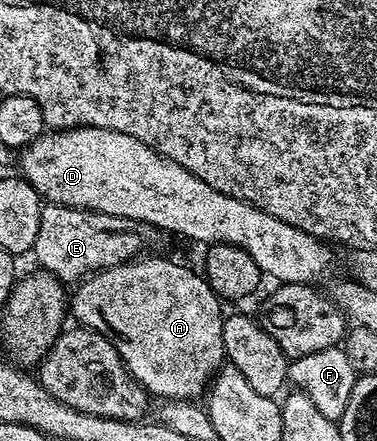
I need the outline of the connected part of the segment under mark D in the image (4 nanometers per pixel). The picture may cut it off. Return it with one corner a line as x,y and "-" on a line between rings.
76,126
72,130
44,132
32,144
21,147
20,162
21,158
21,177
30,182
32,188
36,188
38,195
47,203
95,210
98,214
126,218
131,224
147,222
150,226
183,234
194,242
202,242
201,244
223,242
239,246
244,248
244,252
248,252
248,256
252,256
252,260
256,260
256,268
260,268
262,275
270,277
271,274
275,278
273,281
278,284
318,284
334,262
334,254
326,247
329,245
323,239
292,224
284,224
284,220
268,216
268,212
244,200
236,200
224,192
216,192
212,184
204,184
204,180
188,172
188,168
156,153
148,144
136,140
136,136
128,136
124,132
95,126

